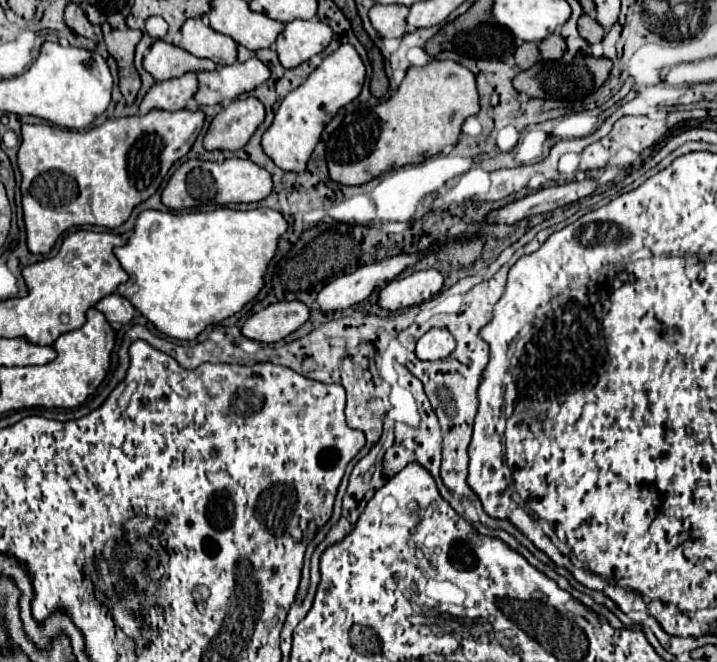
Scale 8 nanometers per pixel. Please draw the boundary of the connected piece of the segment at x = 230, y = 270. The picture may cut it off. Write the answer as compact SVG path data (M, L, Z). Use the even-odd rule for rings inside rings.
M218 206L210 211L143 211L137 217L133 237L125 247L117 247L115 255L121 267L127 271L129 281L117 289L119 295L129 299L137 311L141 311L161 333L191 341L205 331L207 325L215 325L235 313L239 313L251 299L259 295L265 285L265 273L271 259L277 253L279 239L287 233L285 217L275 209L258 207L251 211L233 211Z

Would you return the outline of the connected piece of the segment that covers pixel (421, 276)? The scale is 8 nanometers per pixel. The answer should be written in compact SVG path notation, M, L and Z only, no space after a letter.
M435 269L417 271L405 279L393 279L385 283L379 291L377 305L387 311L399 311L403 307L419 305L439 293L443 287L443 277Z

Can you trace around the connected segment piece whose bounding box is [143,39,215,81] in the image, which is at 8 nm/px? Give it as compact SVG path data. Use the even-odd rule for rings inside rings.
M157 39L151 45L149 53L143 57L143 67L145 67L145 71L149 71L155 77L155 81L167 81L173 77L181 77L189 71L193 71L193 73L215 71L213 61L199 59L161 39Z

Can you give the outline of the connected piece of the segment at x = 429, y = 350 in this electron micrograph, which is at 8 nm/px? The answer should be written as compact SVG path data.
M431 329L417 341L415 355L421 361L443 361L455 347L455 339L447 329Z

